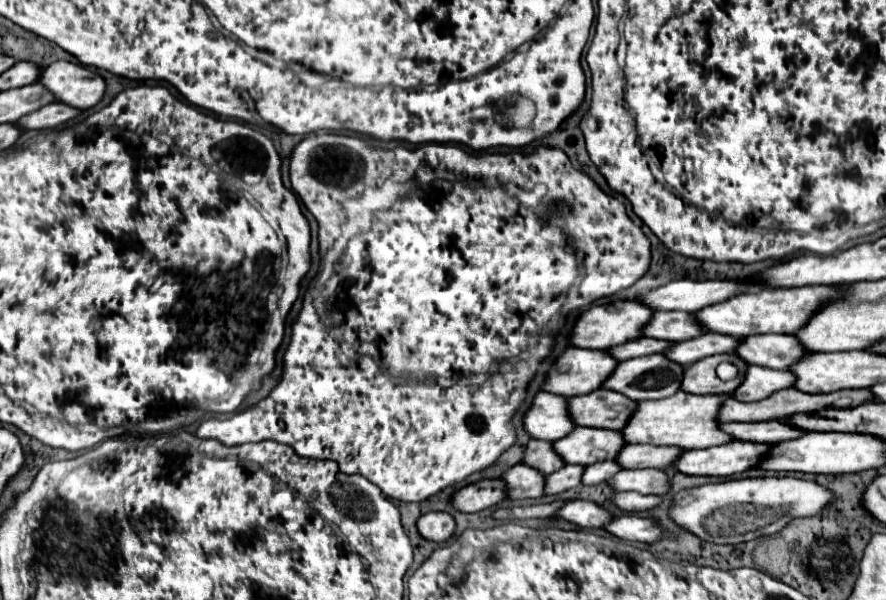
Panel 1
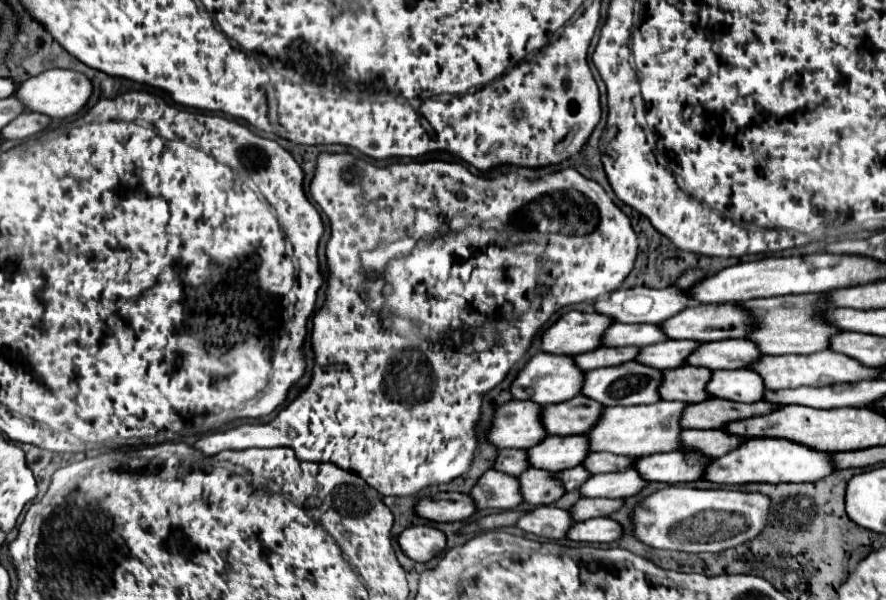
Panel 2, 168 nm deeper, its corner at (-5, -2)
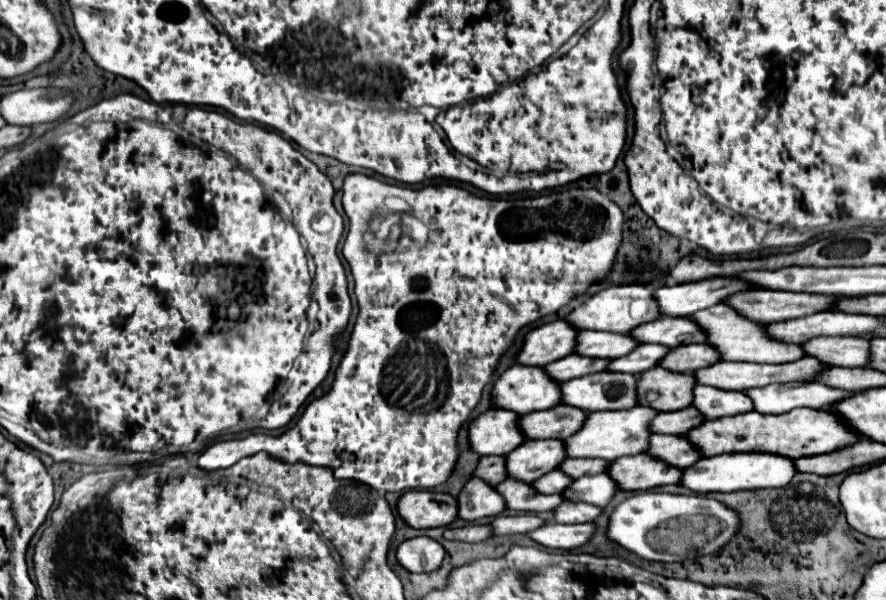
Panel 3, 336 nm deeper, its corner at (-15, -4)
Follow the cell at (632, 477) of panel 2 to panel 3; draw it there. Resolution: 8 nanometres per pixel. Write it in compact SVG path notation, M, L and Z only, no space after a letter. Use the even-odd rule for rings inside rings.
M600 473L600 475L592 475L592 477L574 479L562 491L562 497L566 501L574 501L574 503L582 501L582 503L590 503L596 507L604 507L616 491L618 491L616 483L606 473Z

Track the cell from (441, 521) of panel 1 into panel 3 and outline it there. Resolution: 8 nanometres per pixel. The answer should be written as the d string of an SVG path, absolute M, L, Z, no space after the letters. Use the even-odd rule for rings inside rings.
M414 537L404 541L396 551L398 563L412 573L428 573L440 567L444 547L430 537Z

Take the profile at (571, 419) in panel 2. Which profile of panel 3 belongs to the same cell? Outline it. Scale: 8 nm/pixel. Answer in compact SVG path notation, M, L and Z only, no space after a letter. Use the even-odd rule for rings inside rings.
M556 405L546 411L534 411L528 415L522 415L518 419L518 429L524 433L526 439L534 437L560 437L566 439L580 425L584 423L586 413L580 413L580 409L572 409L570 405Z

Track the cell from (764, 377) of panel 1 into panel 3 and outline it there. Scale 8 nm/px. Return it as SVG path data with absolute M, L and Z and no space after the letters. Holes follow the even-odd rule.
M696 385L692 395L692 407L696 407L704 419L718 419L752 411L752 401L748 401L748 397L744 397L740 391L722 391L716 387Z

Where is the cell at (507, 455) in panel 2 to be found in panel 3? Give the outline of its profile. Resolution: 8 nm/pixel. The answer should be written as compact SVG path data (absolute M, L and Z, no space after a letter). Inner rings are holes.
M496 455L480 457L472 477L478 477L478 479L486 481L488 485L496 487L500 481L506 479L506 459L504 457L496 457Z

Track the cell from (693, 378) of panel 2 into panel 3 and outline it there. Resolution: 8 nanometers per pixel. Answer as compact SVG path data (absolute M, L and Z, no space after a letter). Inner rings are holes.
M654 367L640 373L636 383L638 405L652 407L656 411L678 411L690 405L692 401L692 375L686 373L668 373L666 369ZM652 389L658 393L656 401L646 401L646 391Z

